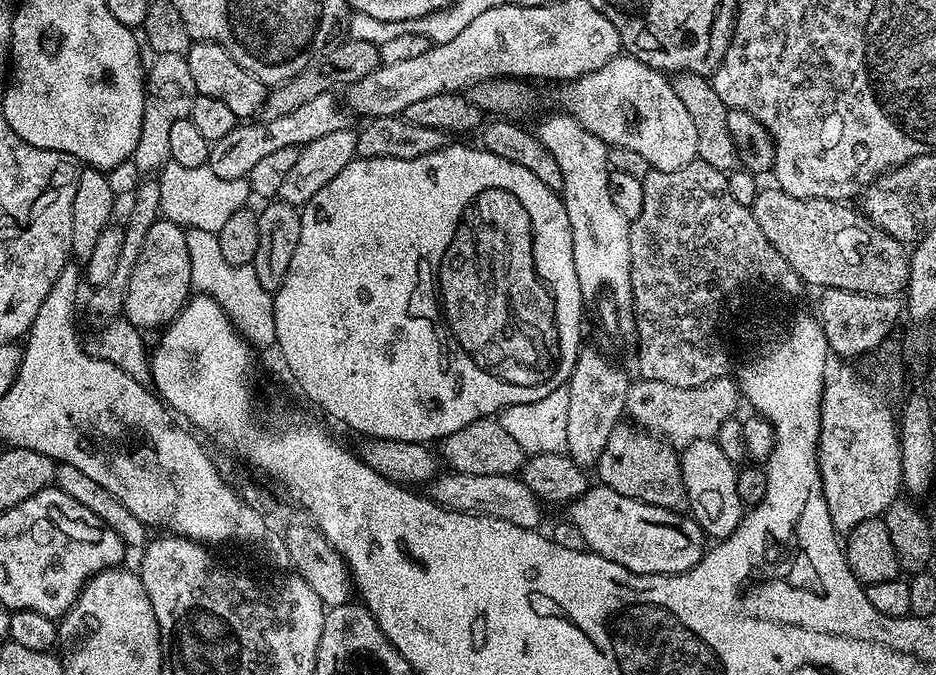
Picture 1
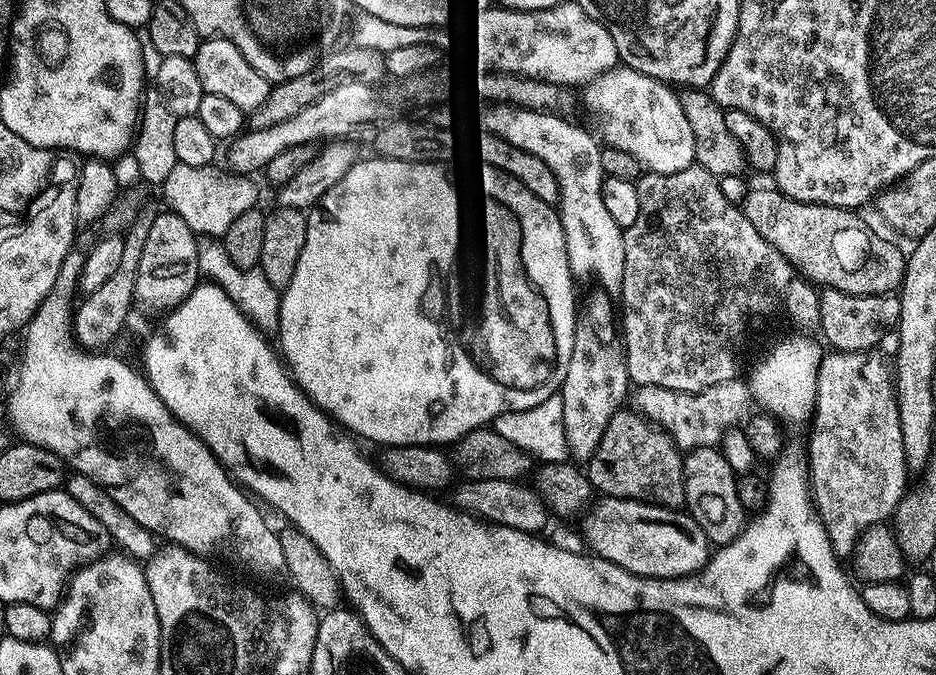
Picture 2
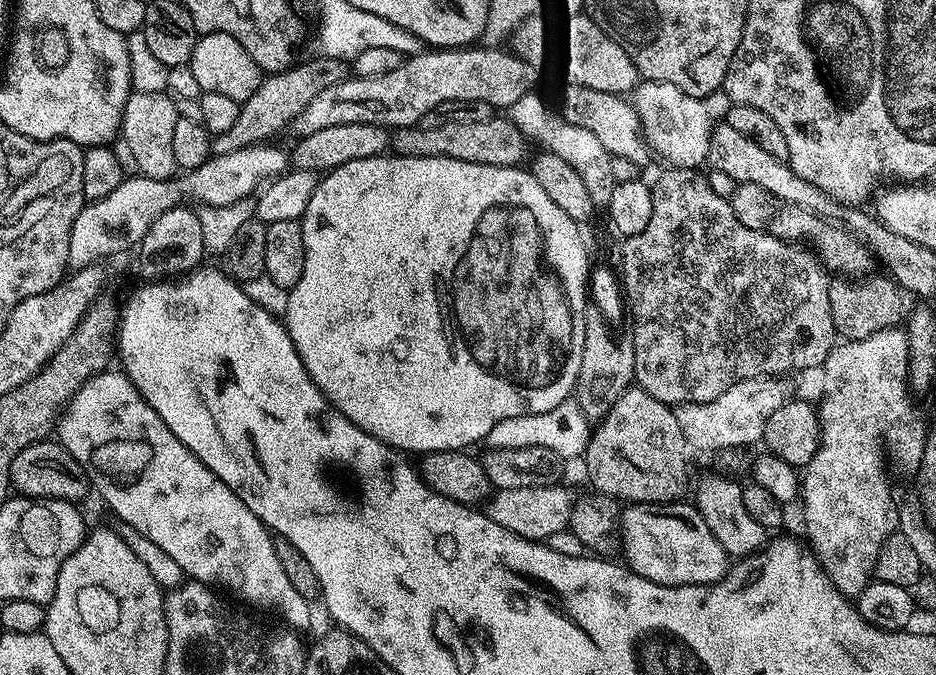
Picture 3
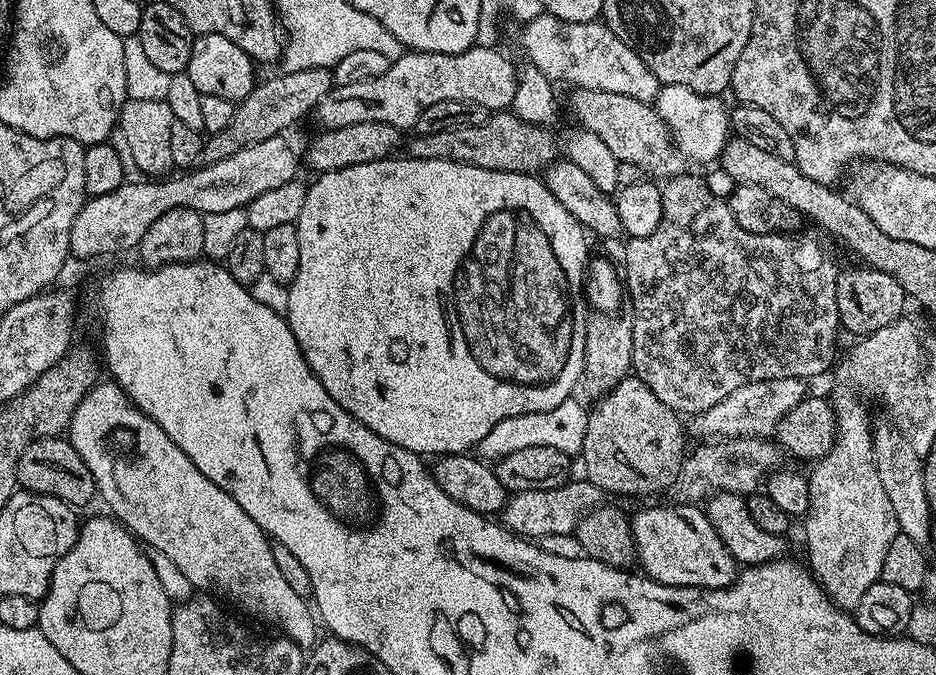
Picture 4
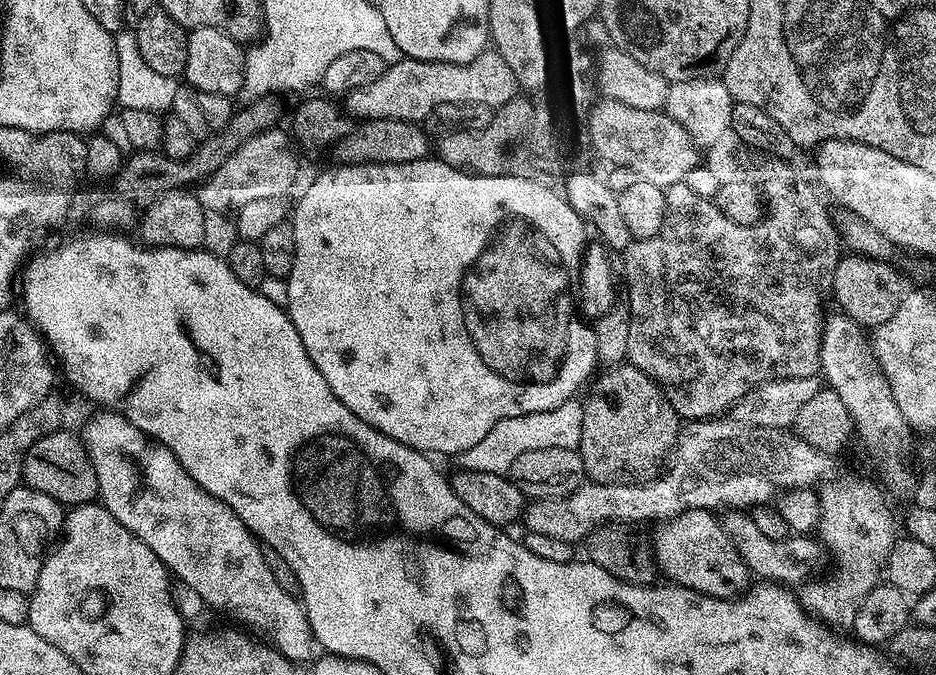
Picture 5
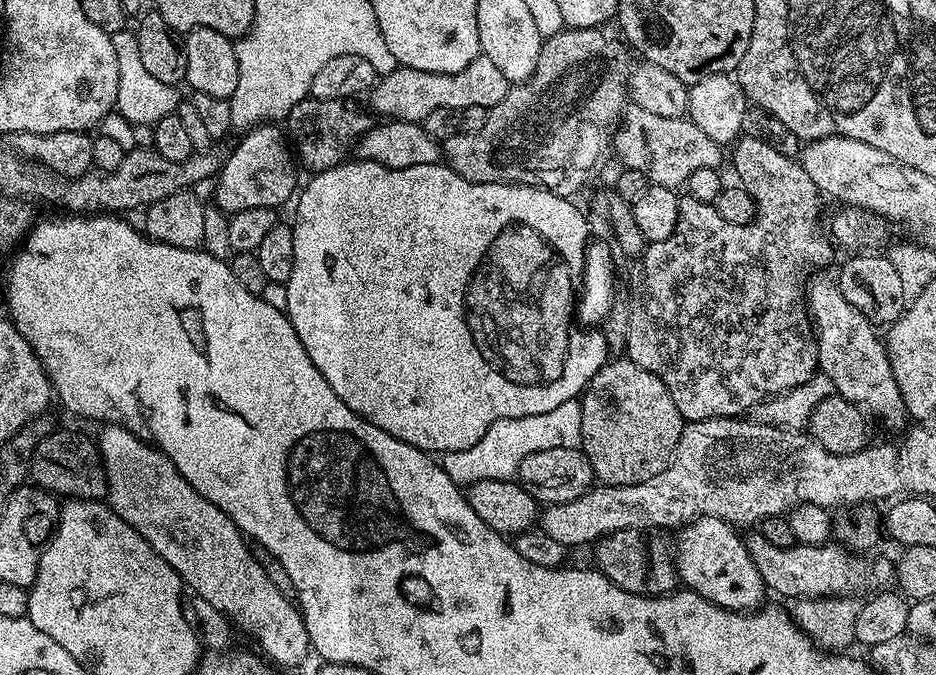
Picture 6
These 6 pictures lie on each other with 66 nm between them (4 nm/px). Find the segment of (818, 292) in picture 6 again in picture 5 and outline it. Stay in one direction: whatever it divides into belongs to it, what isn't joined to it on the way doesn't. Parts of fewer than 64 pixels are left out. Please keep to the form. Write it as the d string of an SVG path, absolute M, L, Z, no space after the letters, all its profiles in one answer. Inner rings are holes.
M842 314L836 316L825 325L820 355L821 375L827 387L832 388L845 403L853 420L855 433L858 438L862 438L861 447L874 452L882 466L886 482L896 488L896 496L904 498L916 484L912 462L914 430L902 414L891 386L881 374L863 328Z

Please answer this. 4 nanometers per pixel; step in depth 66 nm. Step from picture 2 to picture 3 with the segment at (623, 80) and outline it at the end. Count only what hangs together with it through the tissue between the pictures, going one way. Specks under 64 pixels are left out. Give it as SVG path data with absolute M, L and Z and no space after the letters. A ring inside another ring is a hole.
M644 82L635 89L634 107L645 141L653 153L656 152L674 168L699 169L708 159L710 138L714 120L708 117L708 108L698 96L688 96L678 86L666 82Z

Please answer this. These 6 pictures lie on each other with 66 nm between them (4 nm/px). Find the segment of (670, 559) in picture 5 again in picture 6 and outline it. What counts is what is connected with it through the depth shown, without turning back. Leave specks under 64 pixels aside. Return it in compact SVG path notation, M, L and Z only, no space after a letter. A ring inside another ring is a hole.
M713 516L689 520L675 533L674 563L677 577L685 589L698 593L703 600L720 608L746 612L761 603L759 600L766 595L766 589L762 574L758 572L758 566L754 566L741 533L736 532L739 531L733 525Z

